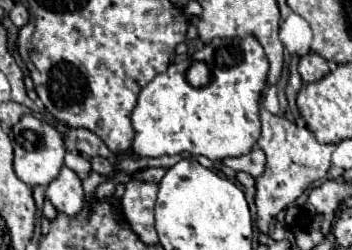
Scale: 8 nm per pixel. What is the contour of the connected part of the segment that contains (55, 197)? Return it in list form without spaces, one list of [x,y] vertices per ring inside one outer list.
[[[63,167],[59,177],[47,185],[47,199],[59,213],[67,217],[77,217],[85,207],[81,179],[71,169]]]

